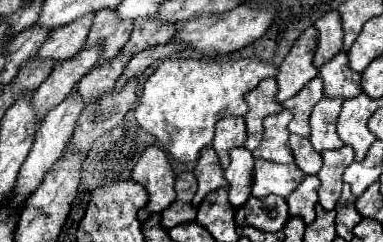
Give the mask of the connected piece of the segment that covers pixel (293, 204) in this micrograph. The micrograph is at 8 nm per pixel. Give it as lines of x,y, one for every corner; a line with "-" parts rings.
305,176
305,180
287,198
289,214
299,216
307,224
313,222
315,204
317,204
317,190
319,190
319,178
317,176

